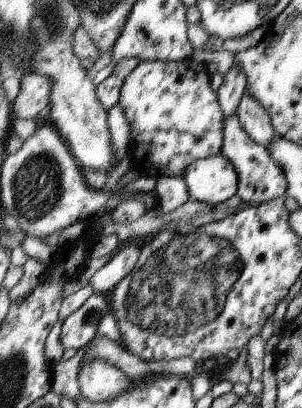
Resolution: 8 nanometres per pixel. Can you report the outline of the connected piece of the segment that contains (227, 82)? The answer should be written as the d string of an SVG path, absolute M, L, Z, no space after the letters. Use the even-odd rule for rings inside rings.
M234 65L222 76L223 83L217 90L220 107L224 111L224 116L228 117L236 114L240 98L246 92L246 74L241 67Z

